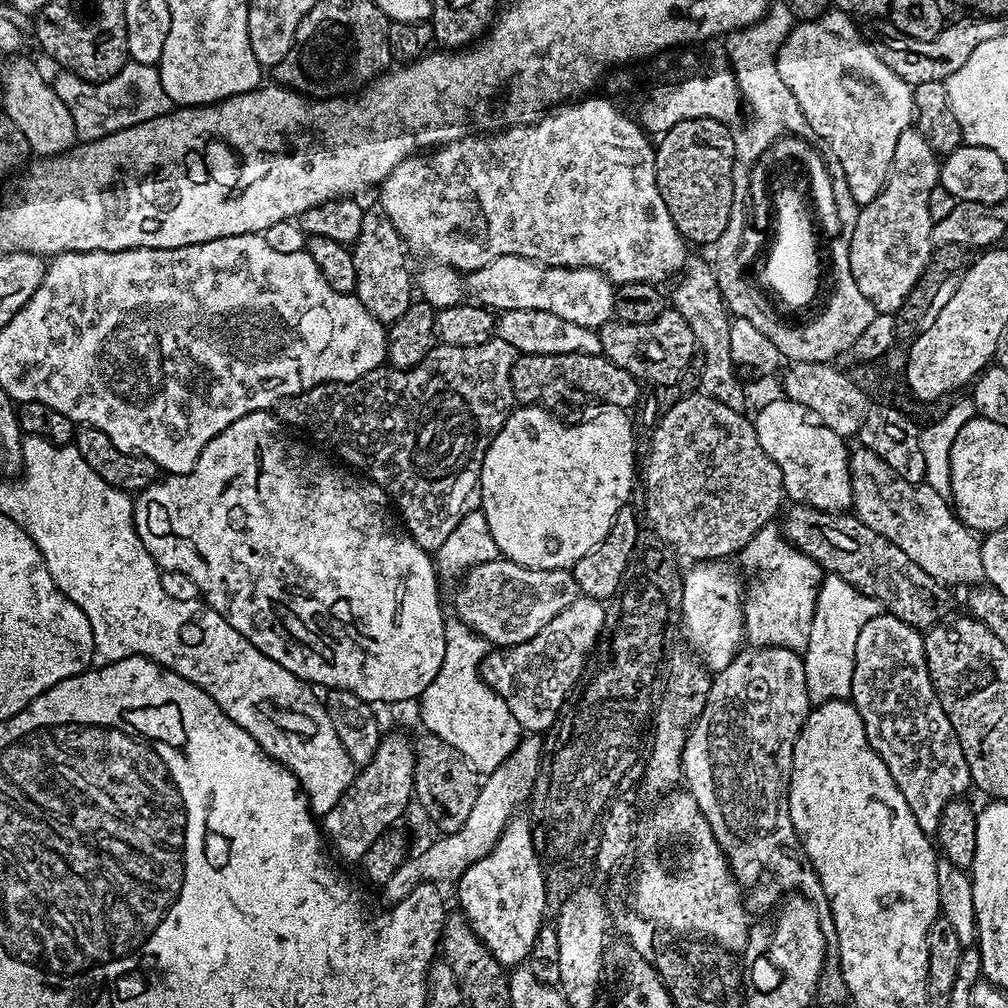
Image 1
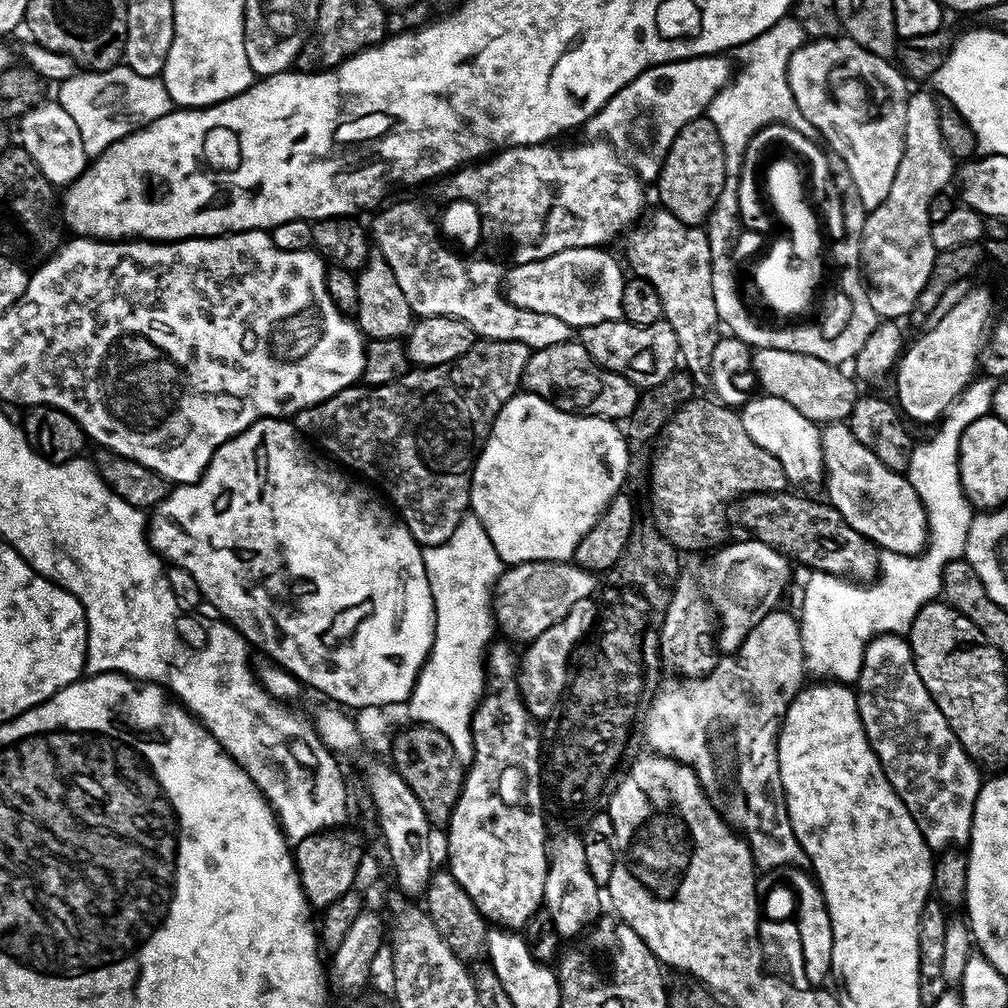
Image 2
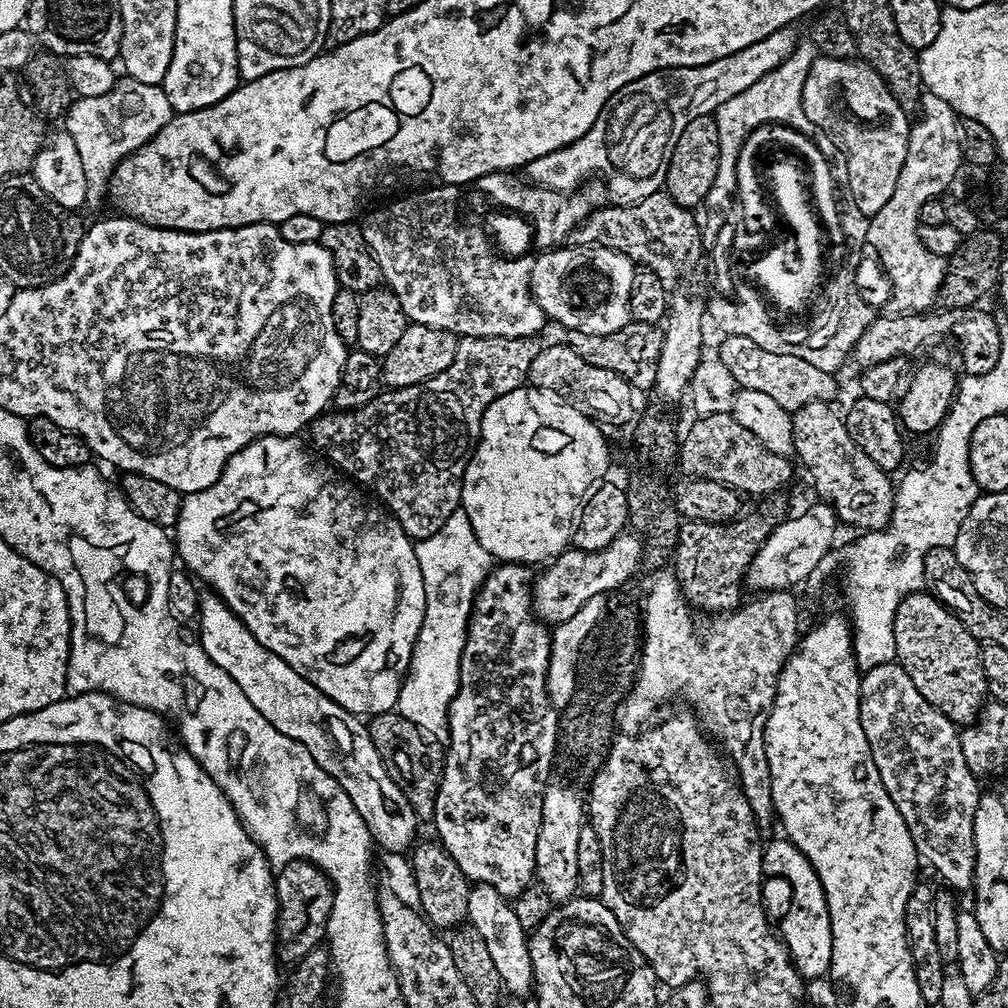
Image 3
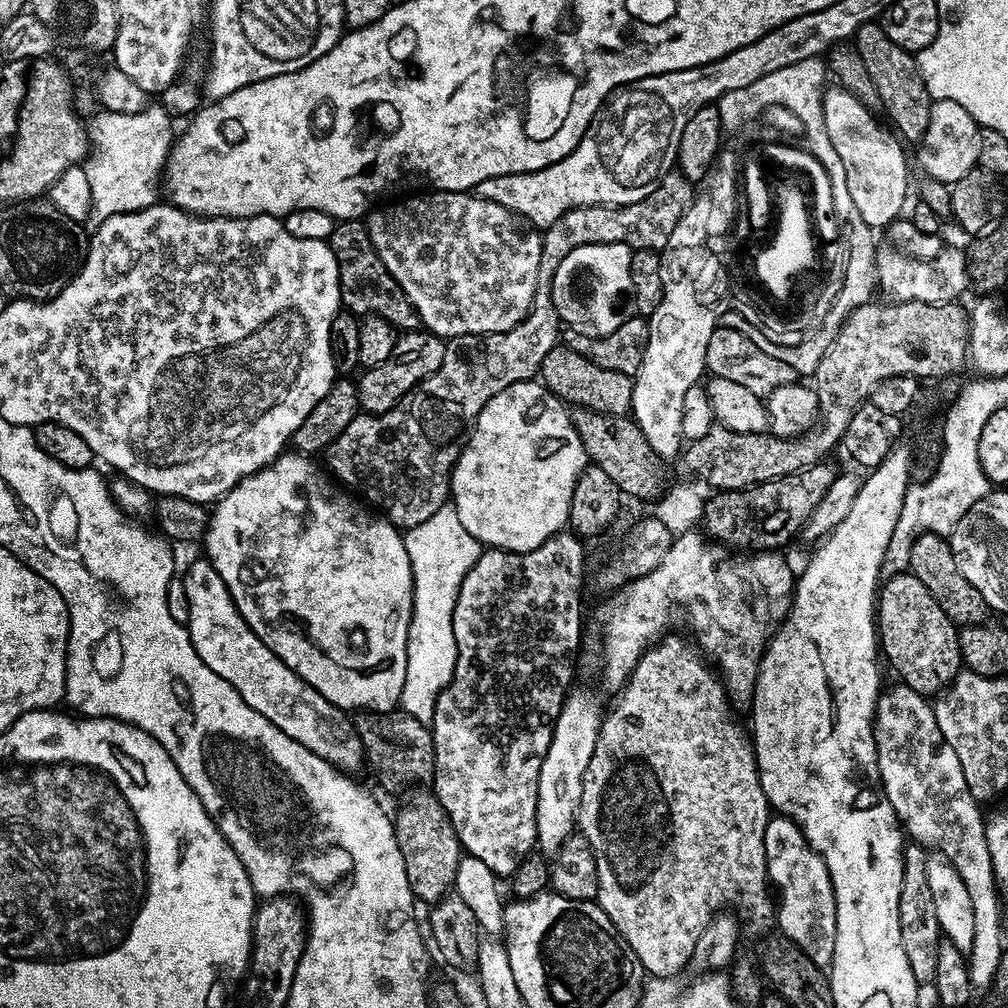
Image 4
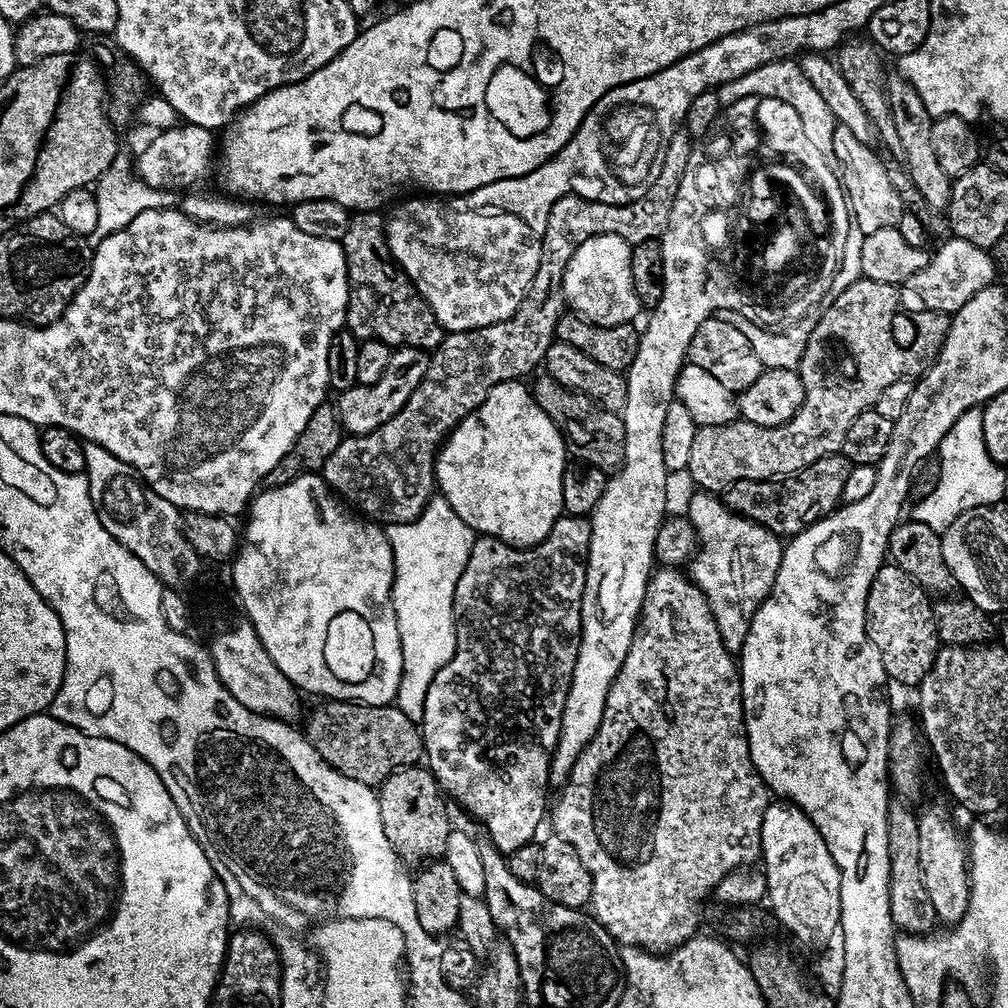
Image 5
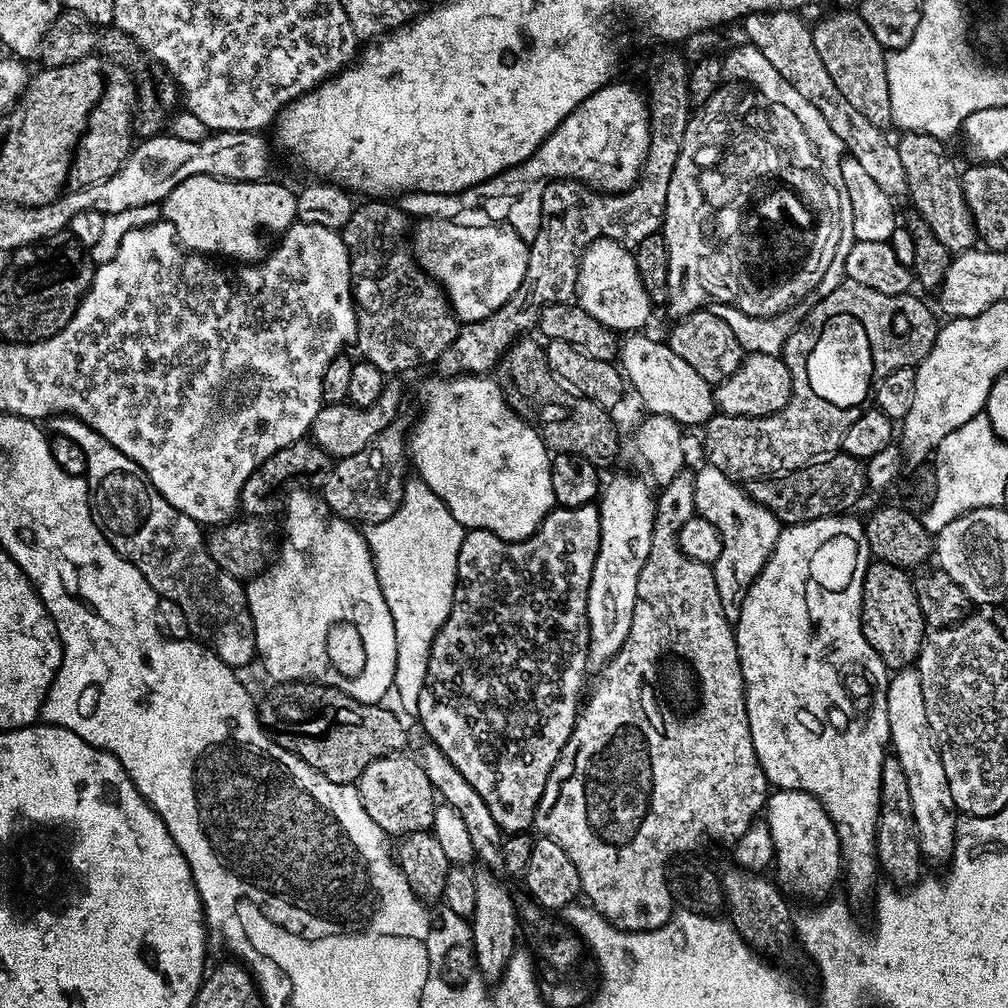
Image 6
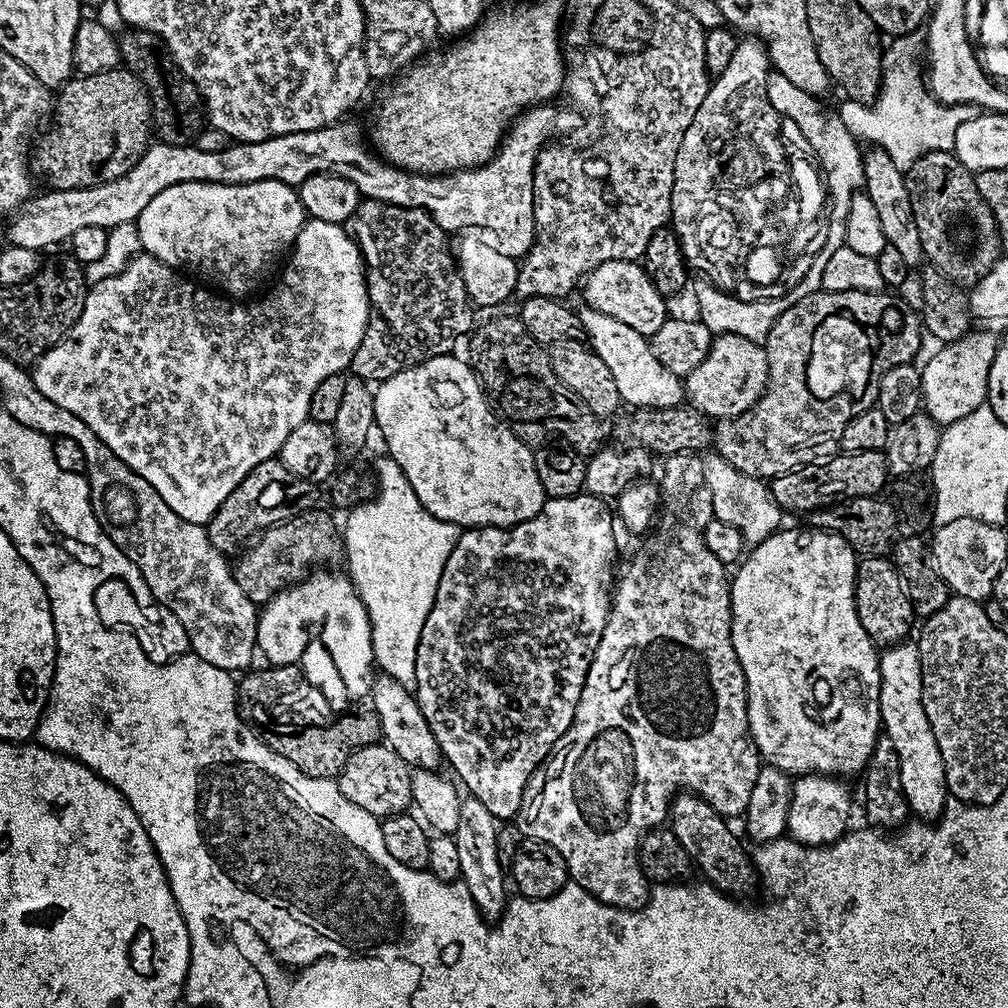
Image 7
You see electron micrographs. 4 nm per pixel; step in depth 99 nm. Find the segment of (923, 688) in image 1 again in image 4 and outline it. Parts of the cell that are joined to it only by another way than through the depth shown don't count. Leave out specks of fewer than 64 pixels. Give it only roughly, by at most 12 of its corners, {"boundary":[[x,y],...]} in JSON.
{"boundary":[[903,682],[872,720],[901,829],[958,870],[974,906],[973,989],[1000,949],[981,805],[933,705]]}

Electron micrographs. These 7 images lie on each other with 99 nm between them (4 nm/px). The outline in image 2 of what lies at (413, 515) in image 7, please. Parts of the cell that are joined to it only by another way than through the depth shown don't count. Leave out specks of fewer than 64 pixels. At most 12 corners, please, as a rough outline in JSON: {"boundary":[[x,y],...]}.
{"boundary":[[465,514],[423,549],[434,646],[409,719],[473,760],[472,718],[493,643],[487,597],[506,565]]}

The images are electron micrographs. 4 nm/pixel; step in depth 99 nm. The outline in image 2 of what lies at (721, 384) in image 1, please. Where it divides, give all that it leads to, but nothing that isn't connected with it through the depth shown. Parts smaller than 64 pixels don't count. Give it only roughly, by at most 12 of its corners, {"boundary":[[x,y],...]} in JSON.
{"boundary":[[656,210],[623,259],[662,298],[683,367],[710,380],[722,324],[707,231]]}

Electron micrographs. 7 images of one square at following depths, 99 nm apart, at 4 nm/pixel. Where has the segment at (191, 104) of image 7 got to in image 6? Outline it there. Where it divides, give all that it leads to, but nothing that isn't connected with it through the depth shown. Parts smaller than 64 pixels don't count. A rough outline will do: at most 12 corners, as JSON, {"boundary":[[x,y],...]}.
{"boundary":[[108,30],[99,51],[136,87],[132,130],[161,135],[182,93],[130,34]]}

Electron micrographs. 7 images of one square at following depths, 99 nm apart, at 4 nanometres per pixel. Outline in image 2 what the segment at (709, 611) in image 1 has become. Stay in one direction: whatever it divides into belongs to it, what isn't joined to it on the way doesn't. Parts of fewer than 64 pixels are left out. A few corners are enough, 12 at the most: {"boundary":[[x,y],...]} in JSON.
{"boundary":[[755,538],[716,550],[717,647],[736,652],[779,605],[791,560]]}

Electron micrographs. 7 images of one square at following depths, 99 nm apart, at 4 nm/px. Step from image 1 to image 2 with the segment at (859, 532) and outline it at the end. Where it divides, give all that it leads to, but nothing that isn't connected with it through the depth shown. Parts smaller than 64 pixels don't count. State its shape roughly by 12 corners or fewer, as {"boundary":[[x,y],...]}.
{"boundary":[[739,497],[749,537],[812,572],[872,582],[878,549],[830,503]]}

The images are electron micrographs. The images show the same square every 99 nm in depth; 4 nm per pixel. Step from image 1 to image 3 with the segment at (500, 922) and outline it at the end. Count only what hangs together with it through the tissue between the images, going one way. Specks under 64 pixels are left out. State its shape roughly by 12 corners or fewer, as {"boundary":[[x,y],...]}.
{"boundary":[[534,572],[476,594],[431,823],[469,881],[536,875],[558,752]]}

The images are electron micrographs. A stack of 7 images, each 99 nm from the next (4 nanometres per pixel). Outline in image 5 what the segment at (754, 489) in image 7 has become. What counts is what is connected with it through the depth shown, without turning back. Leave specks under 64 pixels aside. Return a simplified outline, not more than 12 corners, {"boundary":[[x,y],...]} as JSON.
{"boundary":[[693,491],[699,586],[729,652],[746,642],[781,537]]}

